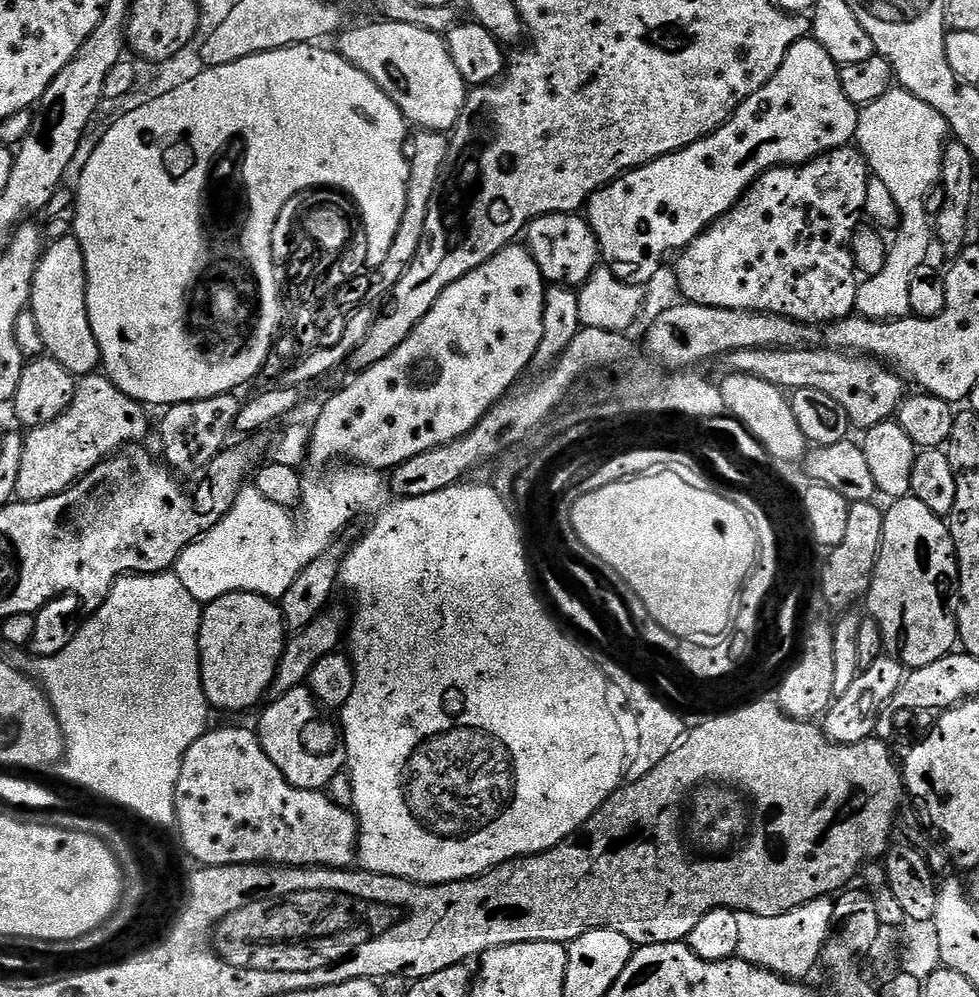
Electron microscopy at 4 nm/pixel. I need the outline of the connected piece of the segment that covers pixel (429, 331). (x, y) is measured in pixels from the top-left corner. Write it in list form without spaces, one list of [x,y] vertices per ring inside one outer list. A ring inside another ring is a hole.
[[[520,242],[506,245],[501,252],[494,254],[494,258],[490,258],[490,262],[482,262],[482,266],[478,266],[478,270],[470,270],[470,274],[458,278],[458,282],[454,282],[454,286],[446,286],[446,290],[442,290],[438,302],[434,302],[434,306],[430,306],[430,314],[426,314],[426,318],[422,318],[422,322],[418,322],[418,326],[414,326],[414,330],[408,335],[406,342],[402,342],[402,346],[398,346],[398,350],[394,350],[394,354],[390,354],[390,358],[382,358],[382,362],[370,366],[362,373],[353,375],[352,381],[341,392],[334,393],[325,402],[324,409],[321,410],[320,417],[316,420],[316,425],[311,425],[310,428],[307,459],[313,460],[316,464],[329,463],[328,465],[331,465],[336,462],[331,462],[331,460],[345,456],[343,458],[345,461],[361,468],[393,470],[408,459],[414,458],[415,455],[454,442],[456,439],[462,438],[468,431],[474,430],[481,418],[513,391],[512,383],[527,368],[530,368],[534,354],[538,350],[538,342],[542,342],[542,310],[544,309],[545,291],[546,281],[544,275],[538,270],[538,262],[534,262],[527,247]]]

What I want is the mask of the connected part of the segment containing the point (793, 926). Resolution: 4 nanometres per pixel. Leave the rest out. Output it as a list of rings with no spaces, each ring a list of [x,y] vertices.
[[[819,896],[817,900],[806,902],[786,914],[766,918],[749,912],[738,912],[738,950],[741,960],[776,972],[789,980],[803,981],[808,968],[817,967],[820,952],[830,930],[830,918],[834,915],[832,896]]]

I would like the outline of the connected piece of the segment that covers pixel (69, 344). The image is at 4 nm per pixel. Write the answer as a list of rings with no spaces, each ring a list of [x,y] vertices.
[[[75,235],[60,236],[56,241],[45,247],[40,265],[36,267],[36,273],[32,279],[32,299],[30,311],[34,318],[38,318],[38,330],[42,330],[42,342],[47,355],[55,358],[60,365],[71,372],[77,378],[91,376],[101,367],[98,342],[94,338],[94,330],[90,326],[88,317],[88,279],[86,278],[86,266],[82,246],[77,242]]]

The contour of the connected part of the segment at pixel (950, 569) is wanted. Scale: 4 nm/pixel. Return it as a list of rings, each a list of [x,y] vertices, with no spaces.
[[[911,494],[891,501],[884,514],[882,546],[876,563],[876,572],[872,576],[872,585],[868,587],[866,603],[871,619],[878,622],[878,630],[884,639],[884,652],[894,657],[911,670],[930,666],[938,658],[949,655],[957,647],[956,602],[960,587],[960,567],[956,561],[956,547],[948,529],[945,517],[934,514],[930,506],[918,502]]]

